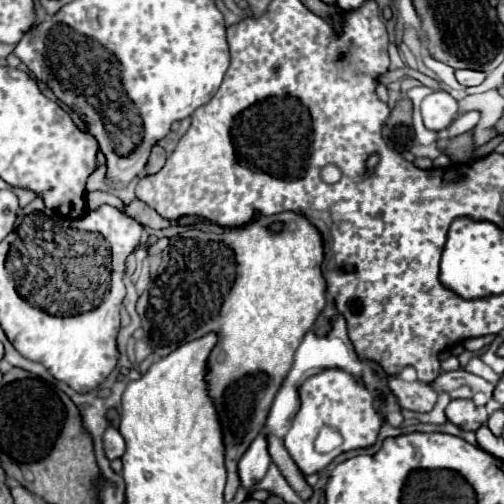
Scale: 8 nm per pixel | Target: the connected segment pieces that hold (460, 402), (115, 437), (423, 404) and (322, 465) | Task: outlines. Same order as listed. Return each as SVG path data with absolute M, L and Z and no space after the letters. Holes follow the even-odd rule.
M454 399L446 407L446 417L464 431L478 431L486 423L488 413L484 407L476 407L468 399Z
M108 427L106 433L104 433L104 449L106 449L106 457L112 461L116 457L122 457L124 455L124 439L120 435L118 429L114 427Z
M386 377L386 383L392 395L396 395L396 401L402 409L416 411L416 413L428 413L436 405L438 391L432 385L426 385L420 381L408 383L398 377Z
M322 369L320 373L308 377L300 385L298 393L300 393L300 409L298 409L296 417L292 419L290 431L284 437L284 445L304 475L320 473L344 451L372 447L378 439L382 423L386 423L384 411L382 411L384 393L378 389L368 389L360 379L356 379L348 371ZM322 425L334 425L336 429L340 429L340 433L344 437L344 443L340 445L340 449L334 449L328 455L318 455L314 451L314 439Z

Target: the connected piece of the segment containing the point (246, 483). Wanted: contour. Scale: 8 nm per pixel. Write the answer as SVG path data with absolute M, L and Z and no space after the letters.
M260 433L248 447L248 451L242 455L240 463L238 463L238 477L240 477L240 485L244 489L252 489L254 485L258 485L270 465L270 455L266 449L266 433Z

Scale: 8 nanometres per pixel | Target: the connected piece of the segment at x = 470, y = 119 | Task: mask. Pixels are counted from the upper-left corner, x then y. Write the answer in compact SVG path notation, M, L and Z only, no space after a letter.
M468 111L468 113L462 113L454 119L454 123L448 127L448 133L450 137L456 137L456 135L462 135L466 131L470 131L476 123L480 121L480 113L478 111Z

